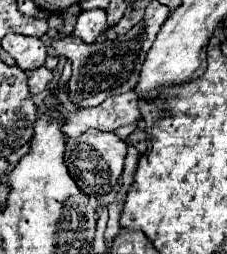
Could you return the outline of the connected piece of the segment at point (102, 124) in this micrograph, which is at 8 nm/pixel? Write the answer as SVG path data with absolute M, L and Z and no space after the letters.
M131 90L125 94L109 96L105 102L101 102L101 106L91 106L91 108L73 112L67 118L65 134L69 138L75 138L89 128L113 132L127 124L139 124L141 112L139 112L137 100L139 100L137 94Z

